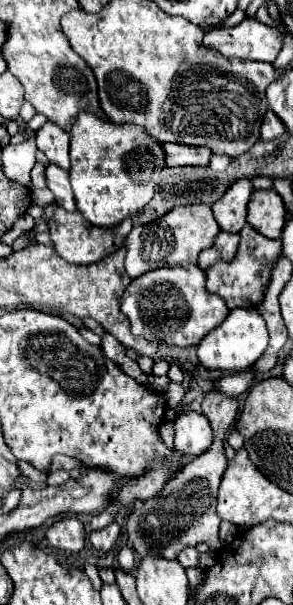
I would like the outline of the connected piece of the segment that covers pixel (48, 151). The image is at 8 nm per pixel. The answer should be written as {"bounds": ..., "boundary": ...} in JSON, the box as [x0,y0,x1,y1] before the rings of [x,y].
{"bounds":[36,121,70,169],"boundary":[[[50,121],[44,127],[40,127],[36,133],[38,149],[50,159],[50,163],[54,163],[62,169],[70,169],[68,143],[70,143],[70,135],[62,127],[58,127]]]}

